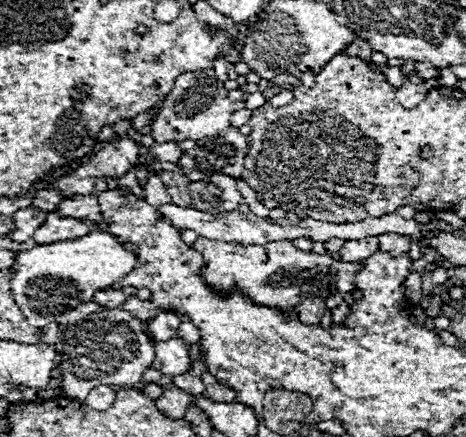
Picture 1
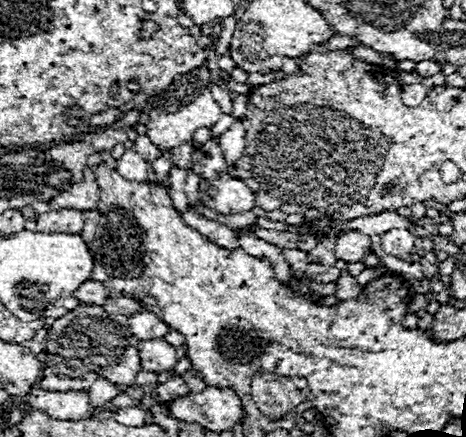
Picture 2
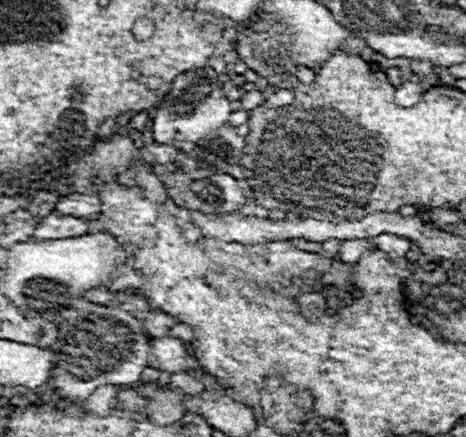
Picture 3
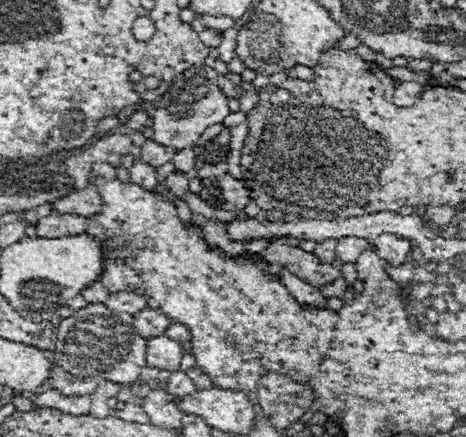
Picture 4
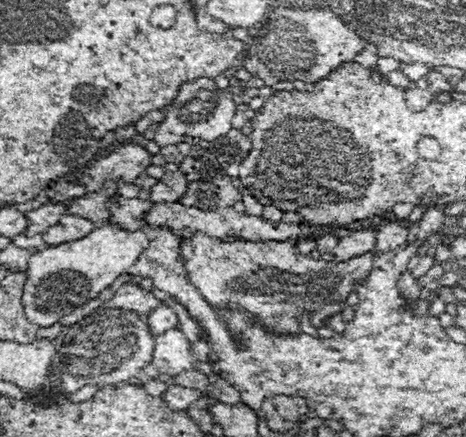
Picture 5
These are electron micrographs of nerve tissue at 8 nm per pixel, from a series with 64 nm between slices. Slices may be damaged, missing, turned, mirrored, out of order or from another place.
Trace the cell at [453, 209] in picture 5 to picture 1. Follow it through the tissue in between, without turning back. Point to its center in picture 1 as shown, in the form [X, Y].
[465, 209]

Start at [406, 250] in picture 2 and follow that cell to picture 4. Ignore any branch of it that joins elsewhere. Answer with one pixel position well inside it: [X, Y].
[393, 248]

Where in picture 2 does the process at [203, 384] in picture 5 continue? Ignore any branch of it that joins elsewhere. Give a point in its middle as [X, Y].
[169, 391]

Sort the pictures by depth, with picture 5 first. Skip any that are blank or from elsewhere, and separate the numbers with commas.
5, 1, 3, 4, 2

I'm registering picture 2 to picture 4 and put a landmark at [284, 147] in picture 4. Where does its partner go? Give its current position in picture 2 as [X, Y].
[287, 148]

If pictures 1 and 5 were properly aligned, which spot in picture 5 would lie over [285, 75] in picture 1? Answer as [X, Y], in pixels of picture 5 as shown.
[285, 78]

